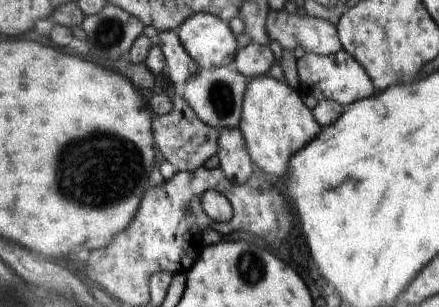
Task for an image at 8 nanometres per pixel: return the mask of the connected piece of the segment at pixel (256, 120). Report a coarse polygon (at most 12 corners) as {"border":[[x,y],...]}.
{"border":[[250,79],[238,127],[283,179],[322,128],[301,93]]}

